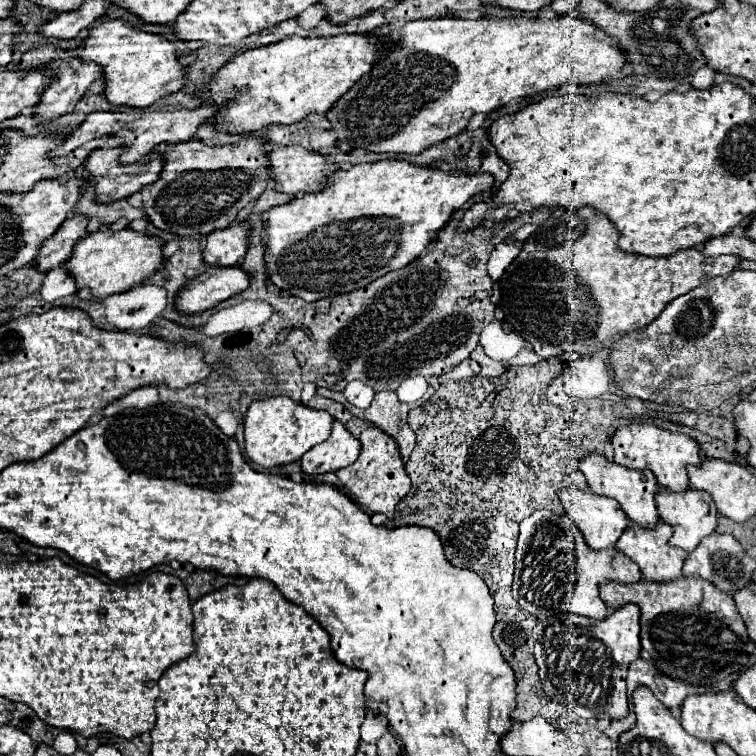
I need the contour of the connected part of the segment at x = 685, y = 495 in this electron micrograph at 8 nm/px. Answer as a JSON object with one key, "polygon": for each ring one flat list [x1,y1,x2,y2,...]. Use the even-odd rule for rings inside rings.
{"polygon":[[688,488,686,492,680,492,680,494,662,490,656,494,656,506,658,506,660,518,674,528,674,536,672,536,670,544,680,546,686,552,692,552,700,544,702,538,710,536,716,530,718,512,716,512,716,506,712,504,712,498,708,496,708,492,700,492,694,488]]}

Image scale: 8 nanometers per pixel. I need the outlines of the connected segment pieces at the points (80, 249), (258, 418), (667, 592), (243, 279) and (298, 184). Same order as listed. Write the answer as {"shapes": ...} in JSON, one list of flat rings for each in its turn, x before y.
{"shapes":[[[100,228,82,238,80,244,74,246,72,256,64,264,64,268,76,280,78,292,88,288,96,300,104,300,110,294,120,294,142,284,144,278,154,274,162,264,164,264,162,242,158,238,134,232,130,228,118,232,112,232,110,228]],[[276,396,270,400,254,402,244,418,246,454,252,462,264,468,286,466,298,462,312,446,324,442,330,436,334,418,324,410,312,410,304,404,292,402,288,396]],[[676,578,666,584,642,580,632,586,606,582,600,586,600,598,612,610,630,602,640,608,642,650,662,674,674,680,684,680,694,686,712,686,734,672,742,672,748,664,748,634,734,598,706,580]],[[210,266,196,280,188,280,184,292,176,296,176,308,188,314,200,314,214,308,216,304,228,300,230,296,248,288,248,274,240,266,214,268]],[[282,146,282,148,274,148,268,154,270,160,270,168,274,174,274,190,282,192,282,194,290,194,292,198,298,196,298,192,302,194,310,194,310,192,320,192,320,188,324,188,326,178,336,172,336,164,332,162,332,156,328,160,328,156,322,156,318,152,308,152,302,146]]]}

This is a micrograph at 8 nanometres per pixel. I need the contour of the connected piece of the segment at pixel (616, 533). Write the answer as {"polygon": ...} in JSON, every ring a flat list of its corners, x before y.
{"polygon":[[564,488,560,490,560,498,562,504,566,508,566,512,570,514,572,522,576,524,576,528,582,532,586,544,592,550,604,550,604,548,614,548,616,540,620,538,620,534,624,532,624,528,628,528,630,520,624,514,624,510,620,508,620,504,616,504,616,500,606,498,606,496,594,496,592,492,582,492,582,490,574,490,574,488]]}

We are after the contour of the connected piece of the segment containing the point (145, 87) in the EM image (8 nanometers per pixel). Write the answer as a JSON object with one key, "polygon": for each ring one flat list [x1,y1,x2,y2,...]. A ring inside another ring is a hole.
{"polygon":[[108,20,94,26,78,52,78,58,102,66,106,84,104,96,116,106,152,106,162,96,178,92,186,80,186,70,180,66,172,42,164,40,164,36,132,28,124,20]]}

